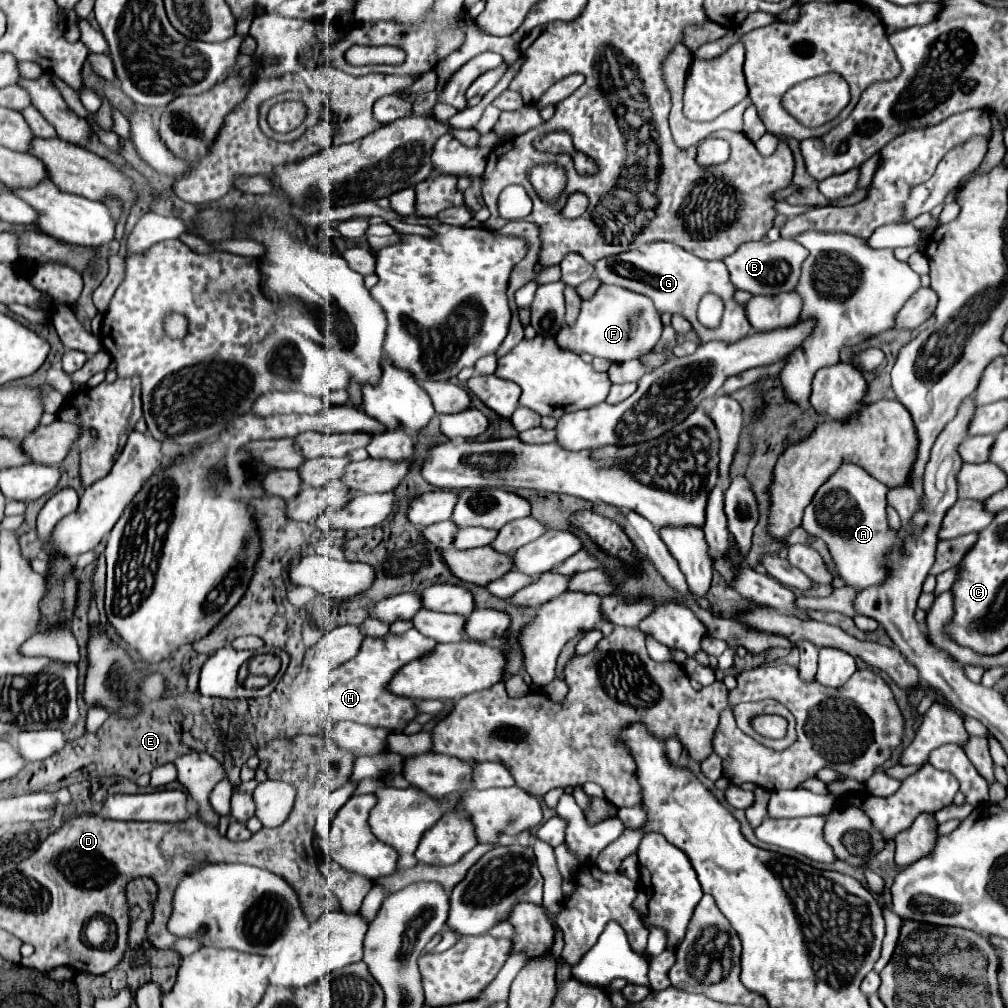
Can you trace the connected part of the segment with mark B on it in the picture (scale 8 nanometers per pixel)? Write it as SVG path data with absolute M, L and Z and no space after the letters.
M792 239L778 241L752 241L744 243L738 251L724 257L724 265L730 273L730 281L736 289L748 291L752 295L778 295L784 291L792 291L796 287L796 279L800 277L800 263L804 261L804 247Z

